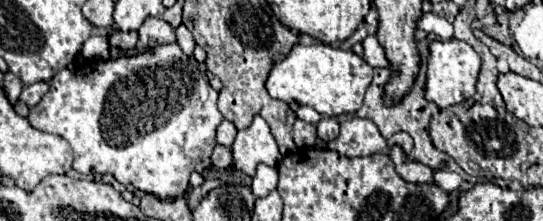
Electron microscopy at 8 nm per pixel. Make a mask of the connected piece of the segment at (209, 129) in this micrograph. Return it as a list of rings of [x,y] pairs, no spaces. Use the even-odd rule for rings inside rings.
[[[172,42],[130,58],[122,56],[116,60],[84,62],[76,70],[60,70],[50,80],[48,94],[40,100],[40,104],[30,108],[28,120],[34,128],[68,140],[74,150],[76,172],[84,176],[110,172],[124,186],[134,184],[140,192],[172,200],[186,194],[192,170],[202,174],[210,166],[210,154],[216,146],[216,126],[224,120],[216,102],[218,92],[210,86],[204,64],[188,58],[182,48]]]

